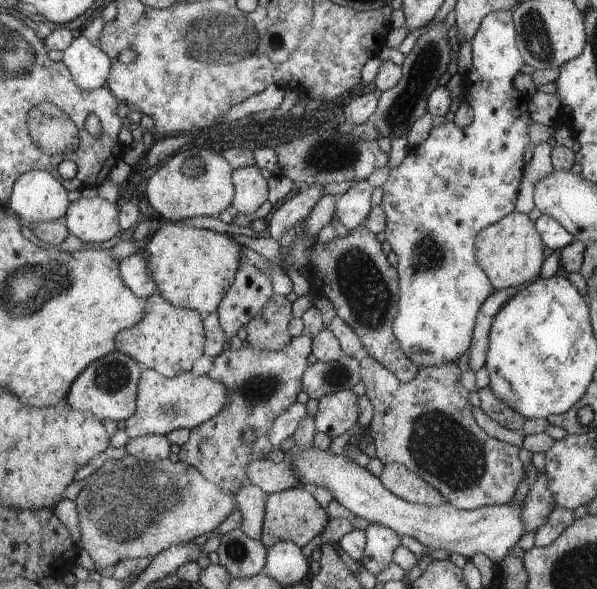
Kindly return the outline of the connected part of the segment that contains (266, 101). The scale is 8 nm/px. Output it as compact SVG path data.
M270 84L264 91L248 97L248 99L237 103L234 107L230 107L224 113L222 119L224 119L224 122L238 121L238 119L242 119L251 113L260 113L260 111L266 111L266 109L277 109L280 107L282 99L284 99L284 92L285 89L282 89L282 86Z

